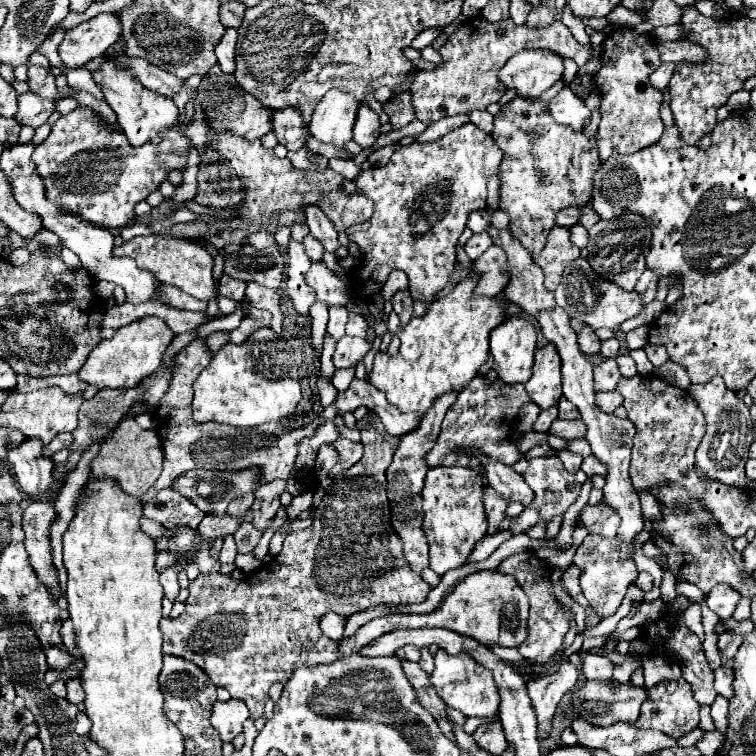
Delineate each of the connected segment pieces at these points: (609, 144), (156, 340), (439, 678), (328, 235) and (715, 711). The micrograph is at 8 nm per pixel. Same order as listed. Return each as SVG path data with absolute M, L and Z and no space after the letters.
M635 28L611 30L601 44L599 62L601 68L593 76L593 82L601 92L601 124L597 132L601 160L607 160L613 154L633 154L657 144L665 130L659 118L663 94L649 82L649 76L661 66L657 40L651 34L639 34Z
M157 316L135 320L133 324L119 328L111 340L101 340L93 348L91 356L79 370L79 378L97 388L131 388L131 384L139 384L143 376L149 376L161 366L163 354L173 338L175 334L171 328Z
M439 650L435 654L435 670L429 676L431 684L435 684L439 696L445 700L447 706L461 710L465 716L477 716L477 718L495 718L495 712L499 708L499 690L493 680L493 674L475 662L469 654L447 654Z
M309 204L303 208L303 214L305 214L305 222L307 226L311 228L311 234L323 244L323 248L327 252L335 252L337 246L339 246L339 240L337 240L337 230L333 228L331 220L323 214L323 210L315 204Z
M721 696L715 700L715 704L711 706L711 714L713 714L713 722L715 722L715 730L719 730L721 734L725 734L727 730L727 706L729 702L723 700Z

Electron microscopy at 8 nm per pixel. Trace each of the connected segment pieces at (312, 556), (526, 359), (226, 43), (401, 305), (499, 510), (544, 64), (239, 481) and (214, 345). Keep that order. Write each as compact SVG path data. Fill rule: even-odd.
M369 428L361 432L361 442L365 446L365 454L359 464L351 466L351 470L343 472L343 476L333 480L321 504L315 508L313 524L305 530L291 532L285 538L279 556L263 564L253 574L243 576L241 580L233 580L219 570L199 574L199 578L193 580L189 586L185 612L179 618L163 620L163 652L179 656L203 668L215 686L227 688L233 698L239 698L247 704L253 720L263 714L265 702L269 700L271 684L287 682L291 674L301 666L329 664L339 658L338 642L327 638L319 628L319 622L327 612L349 618L351 614L375 604L415 604L427 600L429 584L417 572L411 572L411 568L407 568L399 536L391 532L389 524L385 470L391 464L399 438L381 436L373 428ZM387 558L393 558L391 564L395 564L395 568L375 572L375 568L387 566ZM361 568L369 570L369 576L361 578Z
M507 318L491 332L493 370L507 384L525 384L531 378L537 330L523 318Z
M227 30L219 46L215 48L215 54L219 58L219 68L223 74L233 74L235 72L235 44L237 44L237 30Z
M401 290L401 292L397 292L393 296L391 304L393 304L393 312L401 318L403 324L407 324L411 320L411 316L413 316L413 300L411 300L411 294L407 290Z
M487 488L485 492L485 512L489 518L489 534L495 534L499 528L499 514L505 514L507 508L507 500L503 500L501 496L495 496L495 492L491 492L491 488Z
M531 48L517 52L505 68L499 70L499 80L507 88L517 90L523 98L537 98L557 80L563 78L563 58L551 50Z
M189 470L173 482L173 488L191 498L191 502L203 512L225 516L227 506L233 498L255 490L257 478L257 472Z
M223 331L211 332L211 334L205 338L205 344L207 344L207 348L211 350L211 354L217 354L228 342L229 336Z

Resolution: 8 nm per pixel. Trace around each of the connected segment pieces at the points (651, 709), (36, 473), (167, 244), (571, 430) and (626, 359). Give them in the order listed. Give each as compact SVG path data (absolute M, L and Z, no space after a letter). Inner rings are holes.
M683 678L669 680L669 682L661 680L659 684L655 684L647 690L647 700L641 706L641 716L633 722L633 726L643 728L643 730L658 730L671 738L678 739L699 725L700 708L700 704L693 698L691 684L687 684Z
M25 440L7 450L7 462L11 462L19 486L29 496L47 496L53 486L53 462L43 458L41 450L41 440Z
M157 234L137 236L137 238L129 240L129 242L123 242L119 248L113 248L113 254L115 256L129 256L129 258L133 258L141 270L151 272L159 282L173 284L173 286L177 286L179 290L187 292L193 298L199 298L199 300L207 302L217 292L217 284L213 282L213 276L211 276L213 258L195 240L171 238L171 236L161 238Z
M555 418L555 422L549 428L549 434L555 434L563 440L573 440L573 438L583 438L585 436L585 424L581 418L575 420L561 420Z
M629 354L617 356L617 364L619 364L619 370L621 370L621 374L623 374L625 378L637 376L637 366L635 366L635 362L633 362L633 358L631 358Z

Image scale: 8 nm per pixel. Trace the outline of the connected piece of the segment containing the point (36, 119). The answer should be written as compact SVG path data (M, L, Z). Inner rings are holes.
M27 92L19 96L19 110L15 114L15 120L21 126L31 126L31 128L39 128L41 124L47 122L47 118L55 112L55 102L59 98L65 98L65 94L57 92L55 98L41 98L39 94Z

